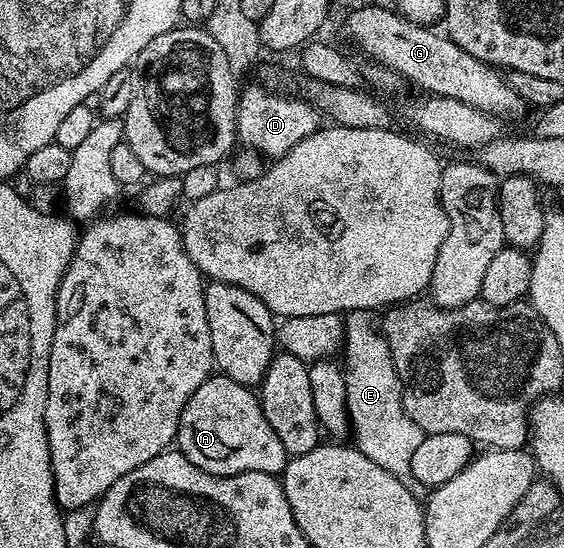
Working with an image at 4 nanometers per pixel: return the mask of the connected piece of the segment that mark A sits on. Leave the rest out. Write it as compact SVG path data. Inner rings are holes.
M211 375L199 391L187 399L177 428L176 448L195 467L216 477L230 477L247 471L280 475L285 471L287 454L279 435L263 415L260 396L250 386L235 383L224 375Z

